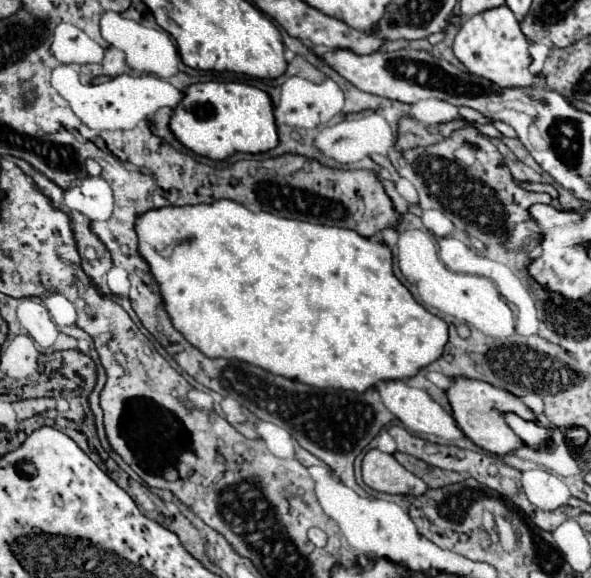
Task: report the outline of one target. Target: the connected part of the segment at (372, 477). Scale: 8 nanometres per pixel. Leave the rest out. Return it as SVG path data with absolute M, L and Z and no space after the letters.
M370 450L362 460L364 482L378 492L386 494L408 494L422 496L428 486L414 474L410 474L394 456L380 450Z

